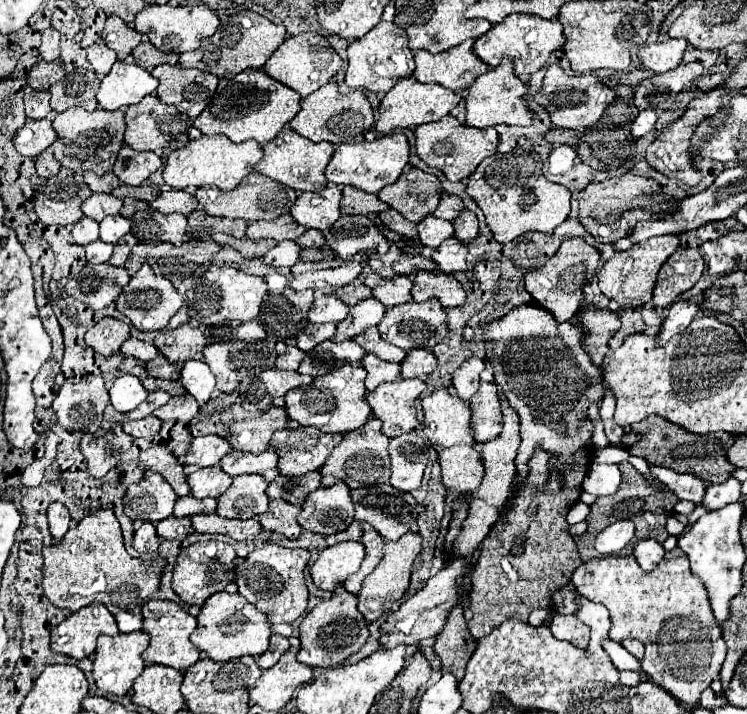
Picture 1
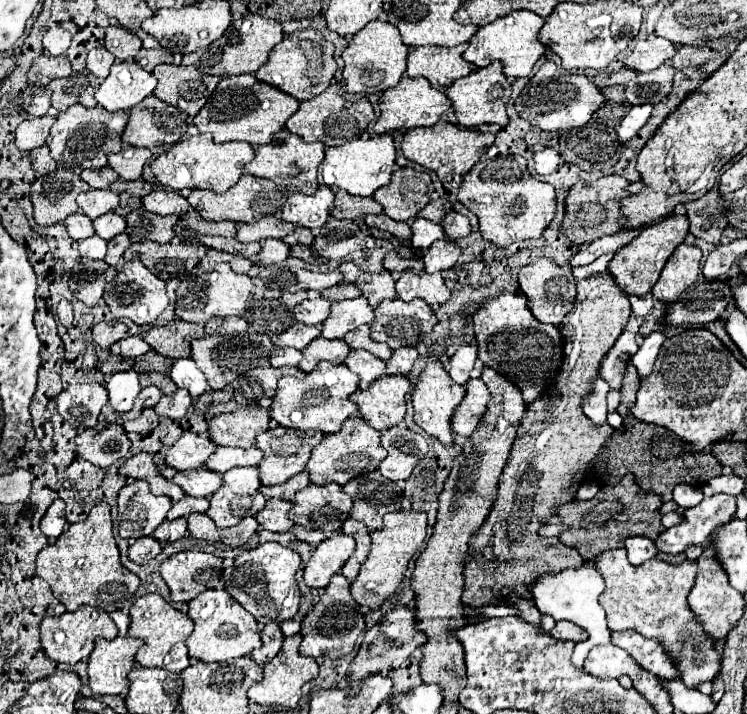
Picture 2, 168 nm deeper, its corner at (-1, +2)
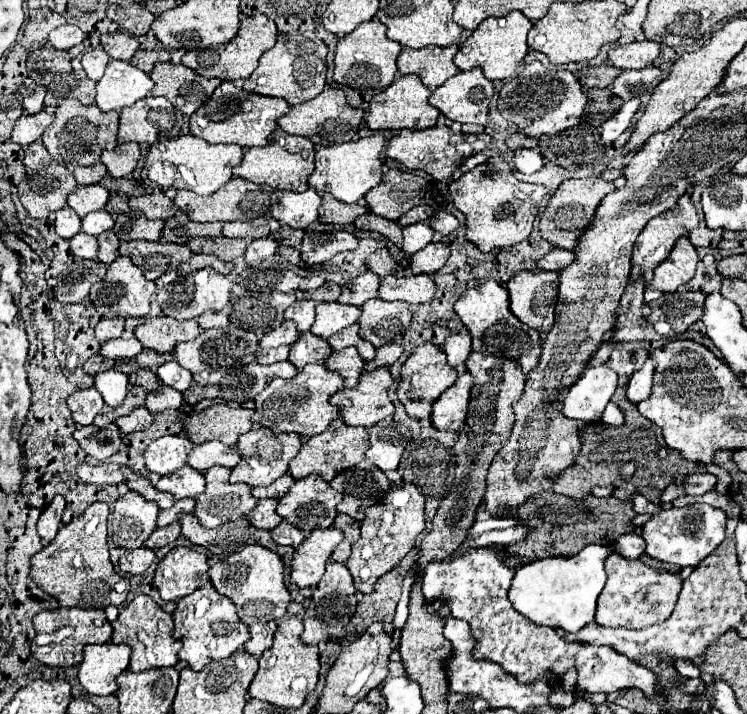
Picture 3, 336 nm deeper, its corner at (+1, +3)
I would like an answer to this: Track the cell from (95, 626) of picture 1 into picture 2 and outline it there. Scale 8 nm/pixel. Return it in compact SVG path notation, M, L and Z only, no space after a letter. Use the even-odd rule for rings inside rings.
M88 605L76 609L74 613L44 617L40 623L42 651L46 653L46 657L50 657L52 661L58 661L58 663L72 663L74 665L92 653L92 645L94 645L96 637L114 639L116 635L118 635L118 629L116 629L114 621L108 617L108 613L102 609L96 609L96 607L88 607Z

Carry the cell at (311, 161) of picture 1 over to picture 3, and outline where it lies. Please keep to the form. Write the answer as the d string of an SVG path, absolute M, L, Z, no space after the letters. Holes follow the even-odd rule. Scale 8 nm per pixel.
M278 128L270 142L264 148L248 148L244 154L242 164L234 168L234 176L246 178L254 184L268 184L276 190L292 190L292 192L306 192L308 190L308 178L314 168L314 144L302 136L286 134L282 128Z

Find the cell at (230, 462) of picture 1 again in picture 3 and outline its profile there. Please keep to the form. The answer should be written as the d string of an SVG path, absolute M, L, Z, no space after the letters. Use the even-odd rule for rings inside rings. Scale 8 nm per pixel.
M212 440L212 442L202 442L194 446L194 452L190 452L186 462L196 470L206 472L216 464L234 468L240 460L242 460L242 454L238 452L238 448L230 448L226 444L220 444L218 440Z

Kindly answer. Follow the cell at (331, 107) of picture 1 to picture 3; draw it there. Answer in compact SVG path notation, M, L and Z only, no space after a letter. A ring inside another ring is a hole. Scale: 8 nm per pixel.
M330 86L310 102L304 102L300 106L290 106L290 112L278 120L278 126L288 134L308 138L316 146L330 146L330 144L340 144L358 138L358 126L362 118L364 118L364 110L352 108L344 98L342 88Z

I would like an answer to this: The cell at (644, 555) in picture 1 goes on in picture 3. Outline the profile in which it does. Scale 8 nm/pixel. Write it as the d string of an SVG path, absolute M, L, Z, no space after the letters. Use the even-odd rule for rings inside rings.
M632 532L632 534L626 534L626 536L620 536L616 542L614 542L614 552L618 552L620 556L628 558L628 560L634 560L634 558L640 558L644 554L644 548L646 548L646 542L640 534Z

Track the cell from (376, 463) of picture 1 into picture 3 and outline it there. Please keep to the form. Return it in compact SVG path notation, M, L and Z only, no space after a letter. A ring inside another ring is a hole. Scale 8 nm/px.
M336 418L322 434L304 440L298 456L290 462L290 474L296 480L306 478L308 474L318 474L322 480L330 482L336 474L340 474L340 470L354 468L354 464L358 464L358 462L362 462L366 458L366 450L370 448L368 438L370 436L368 436L366 428L348 426L348 424L344 424L342 418Z

